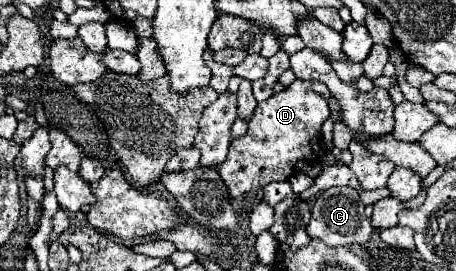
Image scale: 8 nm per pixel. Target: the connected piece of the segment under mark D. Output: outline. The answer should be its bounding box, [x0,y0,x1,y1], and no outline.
[219,80,329,198]

